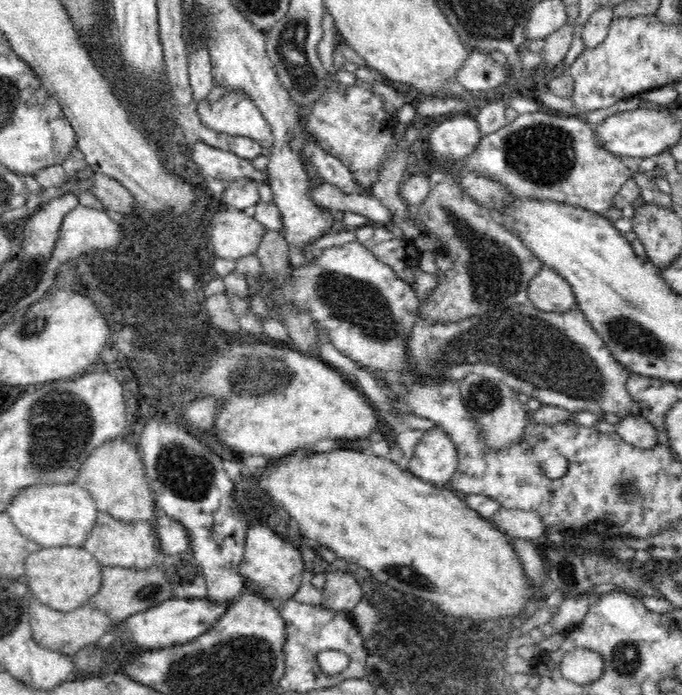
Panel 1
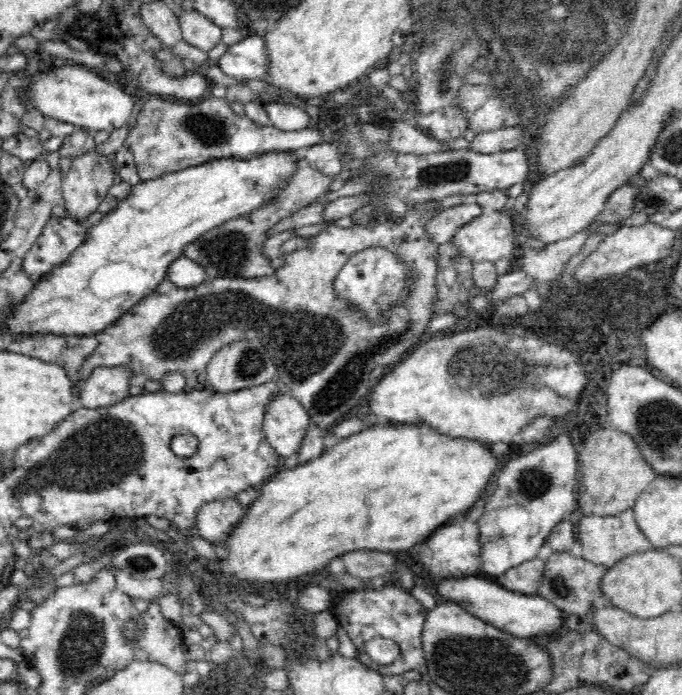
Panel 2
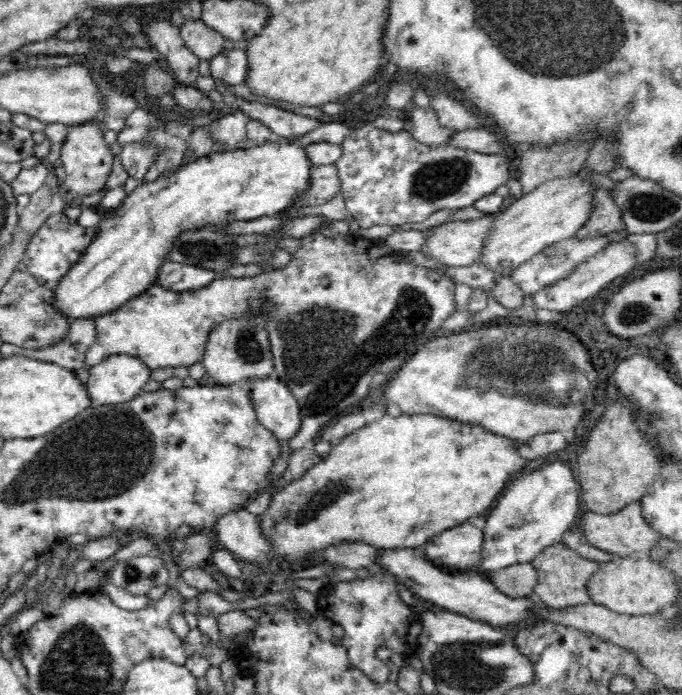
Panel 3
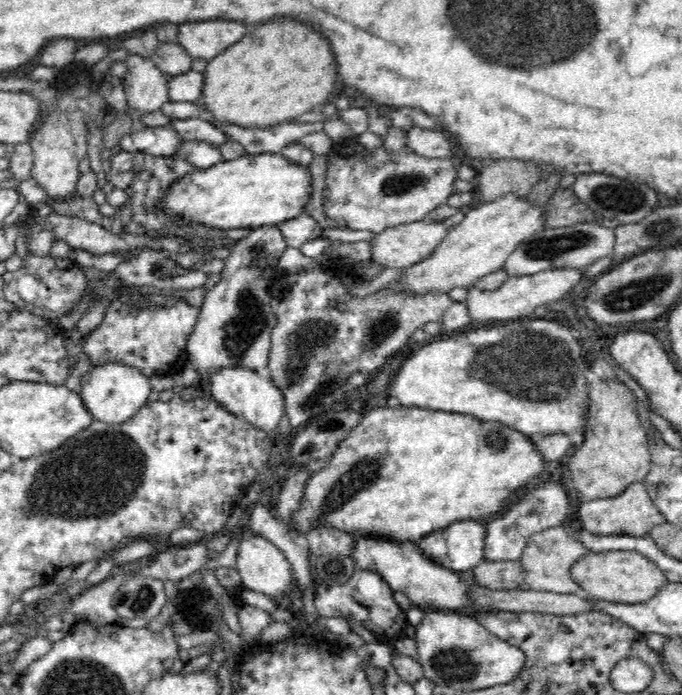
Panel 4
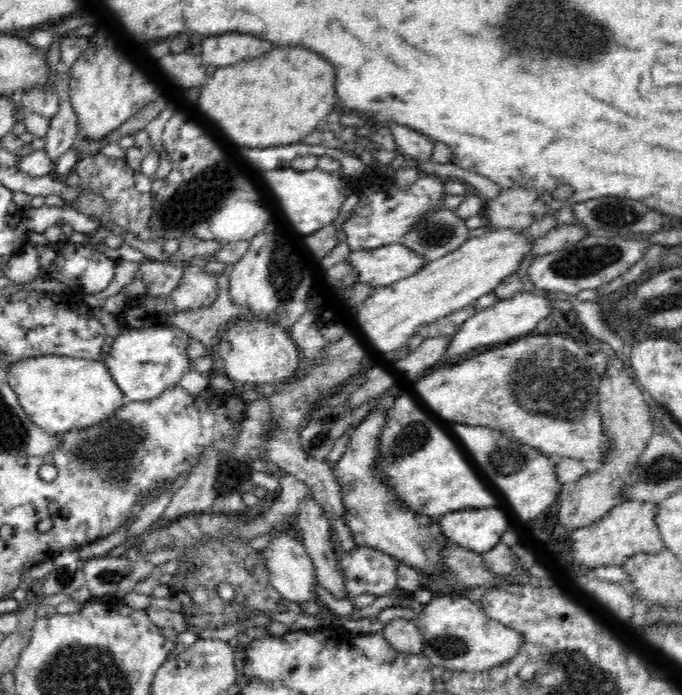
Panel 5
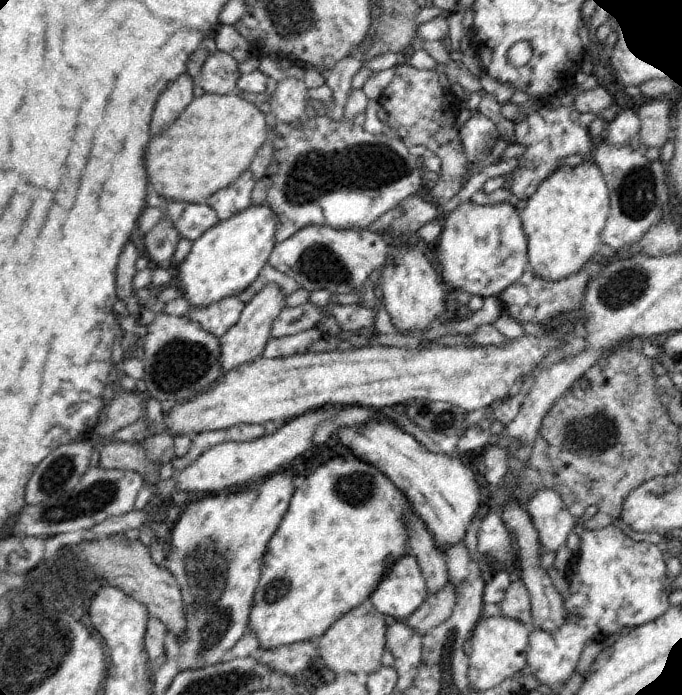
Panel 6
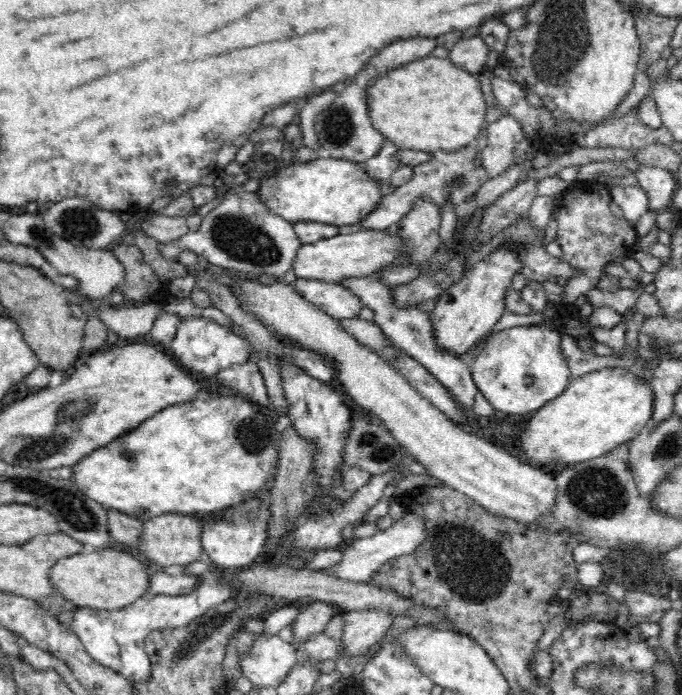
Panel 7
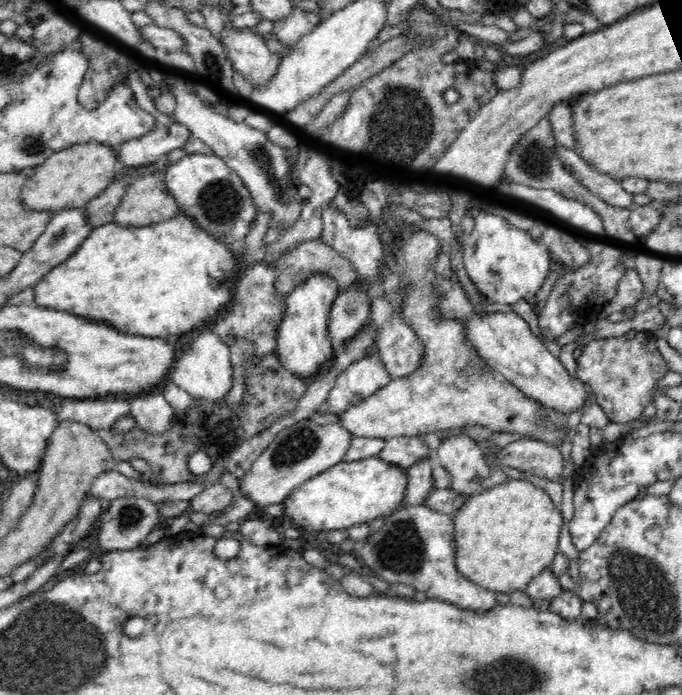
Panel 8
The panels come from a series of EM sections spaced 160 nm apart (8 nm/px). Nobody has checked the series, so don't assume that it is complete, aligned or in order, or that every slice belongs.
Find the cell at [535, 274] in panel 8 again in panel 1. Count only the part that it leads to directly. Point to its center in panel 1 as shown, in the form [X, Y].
[635, 431]

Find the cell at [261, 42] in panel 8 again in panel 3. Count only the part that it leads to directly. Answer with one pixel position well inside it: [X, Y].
[240, 533]

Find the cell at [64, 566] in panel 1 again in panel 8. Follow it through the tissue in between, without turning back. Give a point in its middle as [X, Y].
[72, 177]

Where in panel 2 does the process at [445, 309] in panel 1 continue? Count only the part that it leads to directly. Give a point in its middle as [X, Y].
[234, 250]

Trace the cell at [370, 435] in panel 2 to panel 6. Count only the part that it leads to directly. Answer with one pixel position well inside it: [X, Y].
[345, 529]

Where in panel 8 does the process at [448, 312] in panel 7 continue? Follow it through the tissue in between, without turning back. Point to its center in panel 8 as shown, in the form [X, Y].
[504, 341]

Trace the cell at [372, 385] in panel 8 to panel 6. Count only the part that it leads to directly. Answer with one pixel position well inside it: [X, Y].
[290, 345]

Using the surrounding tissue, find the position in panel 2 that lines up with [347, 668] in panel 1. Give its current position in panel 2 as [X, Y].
[365, 655]

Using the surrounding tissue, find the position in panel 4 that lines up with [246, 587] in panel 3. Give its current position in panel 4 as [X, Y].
[246, 597]

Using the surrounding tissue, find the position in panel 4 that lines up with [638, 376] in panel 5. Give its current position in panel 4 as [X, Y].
[629, 360]

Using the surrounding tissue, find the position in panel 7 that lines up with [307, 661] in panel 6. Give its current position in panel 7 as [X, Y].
[111, 524]

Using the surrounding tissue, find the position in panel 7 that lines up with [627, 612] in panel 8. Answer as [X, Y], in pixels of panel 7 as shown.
[535, 8]

